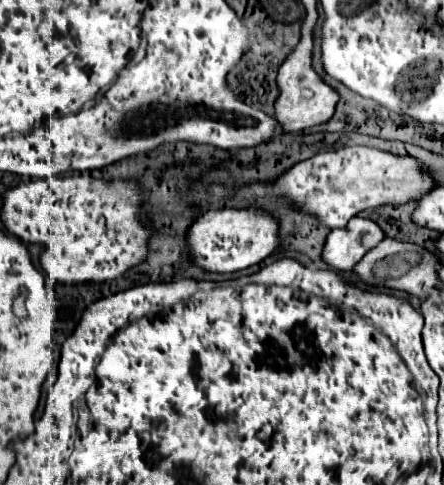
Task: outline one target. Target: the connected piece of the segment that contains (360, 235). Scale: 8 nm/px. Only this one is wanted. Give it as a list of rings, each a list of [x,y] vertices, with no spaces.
[[[353,217],[343,229],[333,229],[327,235],[321,259],[333,271],[349,271],[361,259],[361,253],[383,237],[383,231],[371,219]]]

